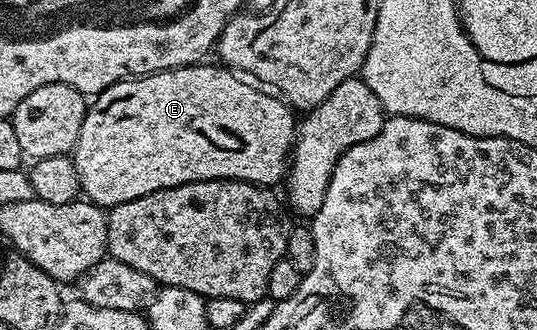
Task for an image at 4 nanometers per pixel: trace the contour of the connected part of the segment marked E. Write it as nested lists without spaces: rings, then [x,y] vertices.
[[[209,64],[181,66],[178,70],[161,70],[157,74],[147,74],[143,78],[127,78],[124,82],[116,82],[115,85],[104,90],[102,94],[96,95],[88,103],[85,119],[83,120],[83,128],[77,137],[76,146],[71,151],[73,163],[79,174],[81,194],[88,201],[94,202],[102,208],[112,208],[123,204],[127,200],[135,200],[139,196],[147,196],[151,192],[159,192],[163,188],[171,188],[188,182],[234,178],[240,182],[253,182],[257,186],[273,188],[276,187],[275,184],[280,178],[282,181],[286,177],[299,125],[298,119],[295,117],[288,101],[282,100],[276,93],[266,92],[260,85],[238,76],[232,69],[226,68],[224,65],[205,65]]]

